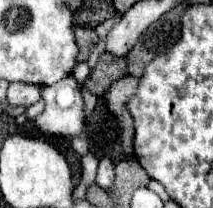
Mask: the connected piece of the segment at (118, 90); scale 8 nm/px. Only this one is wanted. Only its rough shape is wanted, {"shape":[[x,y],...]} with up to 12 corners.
{"shape":[[124,76],[104,96],[122,128],[122,148],[132,154],[134,124],[126,104],[140,78]]}

